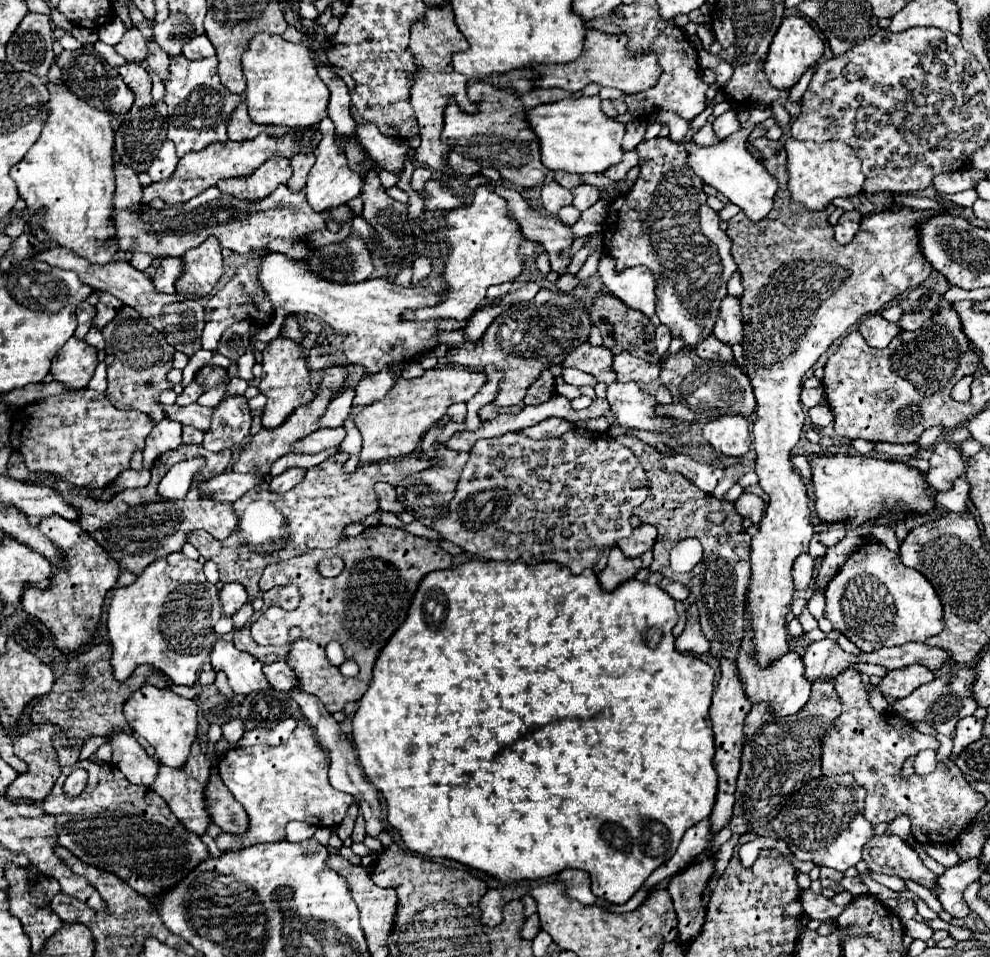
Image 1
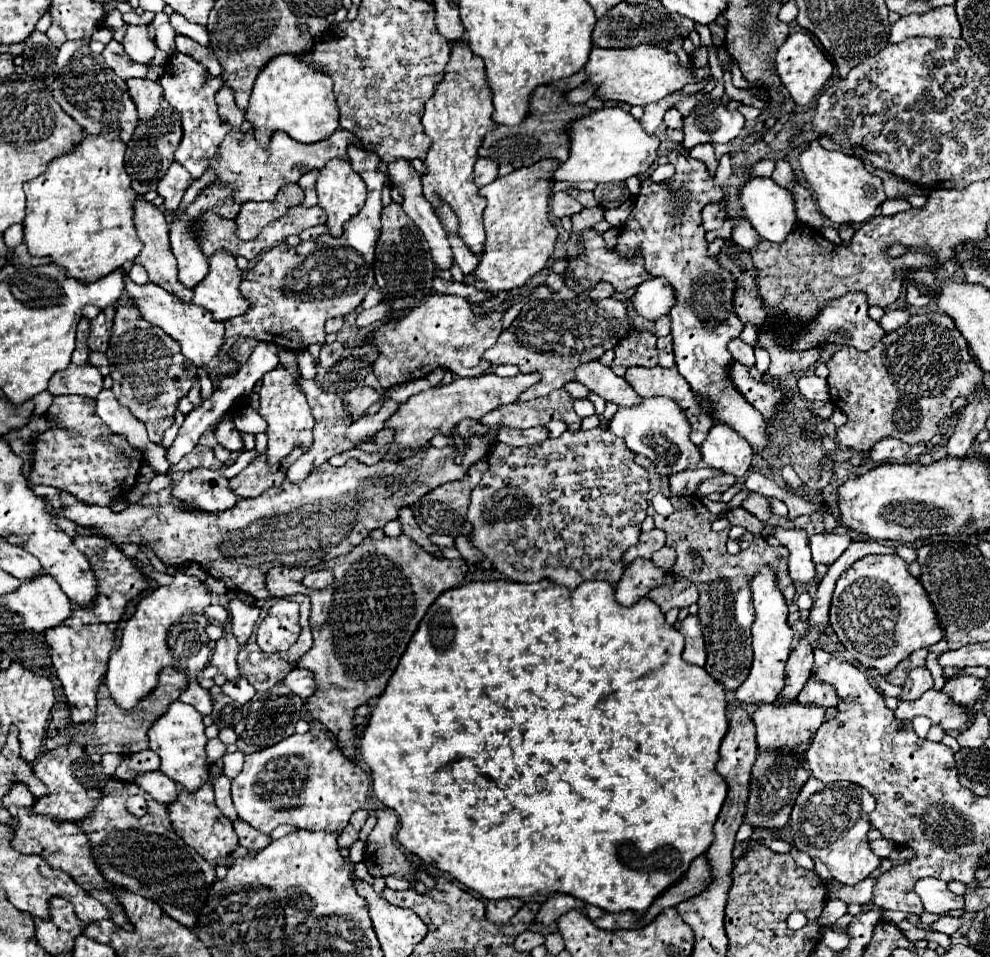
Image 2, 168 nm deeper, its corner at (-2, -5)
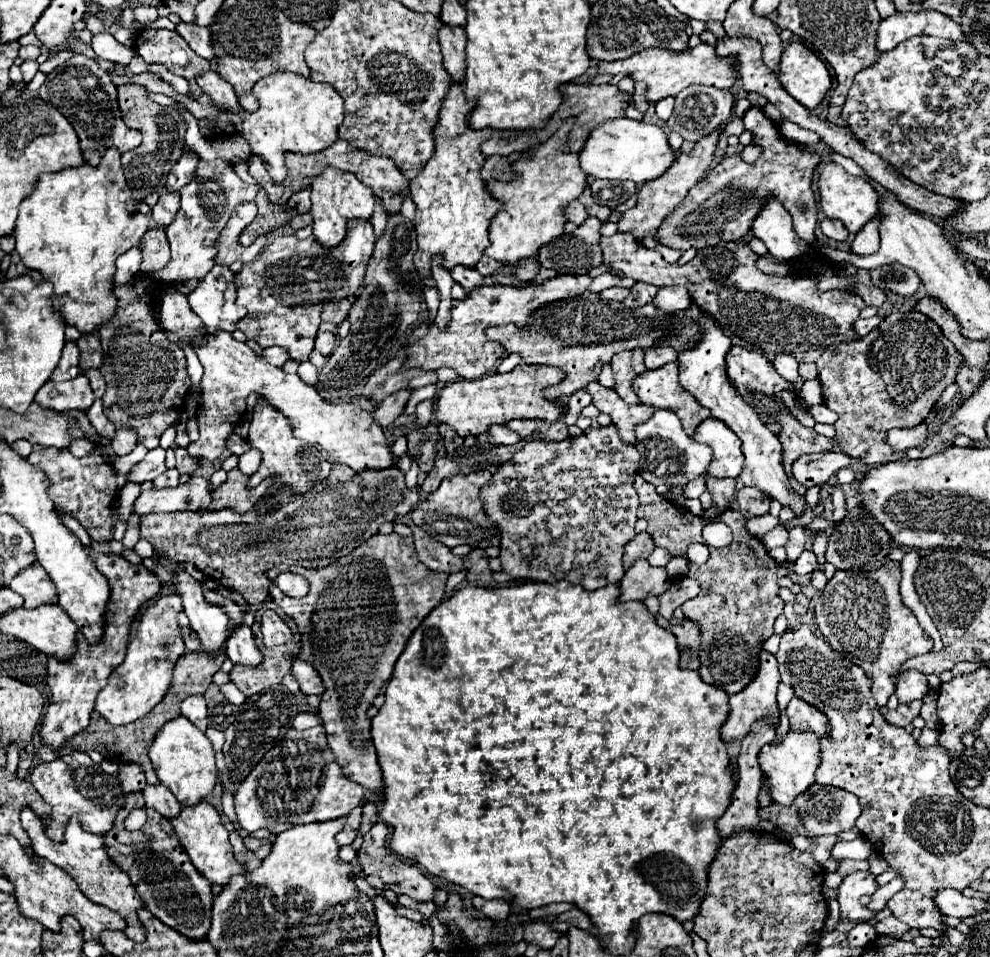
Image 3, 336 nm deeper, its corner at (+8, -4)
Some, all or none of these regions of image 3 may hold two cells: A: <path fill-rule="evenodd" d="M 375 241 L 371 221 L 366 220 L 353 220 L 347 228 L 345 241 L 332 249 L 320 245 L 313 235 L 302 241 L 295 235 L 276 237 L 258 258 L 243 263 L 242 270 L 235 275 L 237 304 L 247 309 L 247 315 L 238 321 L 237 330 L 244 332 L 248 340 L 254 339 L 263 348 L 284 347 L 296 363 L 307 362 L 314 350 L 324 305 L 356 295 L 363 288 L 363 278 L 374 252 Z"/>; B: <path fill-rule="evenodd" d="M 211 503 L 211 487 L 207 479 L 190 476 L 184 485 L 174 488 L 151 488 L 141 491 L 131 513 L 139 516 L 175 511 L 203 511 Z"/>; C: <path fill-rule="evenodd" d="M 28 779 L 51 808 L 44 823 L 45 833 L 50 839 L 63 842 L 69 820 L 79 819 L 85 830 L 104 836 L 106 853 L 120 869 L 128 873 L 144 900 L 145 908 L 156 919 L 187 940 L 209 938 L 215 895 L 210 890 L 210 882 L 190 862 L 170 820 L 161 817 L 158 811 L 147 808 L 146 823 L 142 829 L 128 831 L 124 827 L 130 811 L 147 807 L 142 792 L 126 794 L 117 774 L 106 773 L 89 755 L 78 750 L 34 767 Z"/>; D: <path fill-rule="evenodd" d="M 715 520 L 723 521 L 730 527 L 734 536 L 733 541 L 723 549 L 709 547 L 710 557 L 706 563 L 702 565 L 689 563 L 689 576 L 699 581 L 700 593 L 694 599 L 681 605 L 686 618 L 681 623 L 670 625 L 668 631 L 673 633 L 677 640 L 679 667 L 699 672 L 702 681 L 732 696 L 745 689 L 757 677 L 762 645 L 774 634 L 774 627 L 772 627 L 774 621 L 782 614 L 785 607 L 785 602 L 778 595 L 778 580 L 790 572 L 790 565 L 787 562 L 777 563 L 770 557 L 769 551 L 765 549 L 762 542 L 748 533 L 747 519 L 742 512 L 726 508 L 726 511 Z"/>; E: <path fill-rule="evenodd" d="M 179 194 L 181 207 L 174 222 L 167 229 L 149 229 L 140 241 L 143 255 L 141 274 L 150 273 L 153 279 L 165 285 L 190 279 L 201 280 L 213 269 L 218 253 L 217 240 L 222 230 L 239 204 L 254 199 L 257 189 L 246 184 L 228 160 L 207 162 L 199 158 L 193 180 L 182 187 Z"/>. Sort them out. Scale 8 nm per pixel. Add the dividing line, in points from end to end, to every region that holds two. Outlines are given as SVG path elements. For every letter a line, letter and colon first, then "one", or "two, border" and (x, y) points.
A: one
B: one
C: two, border (127, 794), (124, 797), (123, 806), (116, 815), (116, 820), (105, 836)
D: two, border (686, 618), (693, 620), (700, 630), (700, 663), (695, 670)
E: two, border (165, 229), (170, 250), (169, 260), (161, 269), (150, 273)

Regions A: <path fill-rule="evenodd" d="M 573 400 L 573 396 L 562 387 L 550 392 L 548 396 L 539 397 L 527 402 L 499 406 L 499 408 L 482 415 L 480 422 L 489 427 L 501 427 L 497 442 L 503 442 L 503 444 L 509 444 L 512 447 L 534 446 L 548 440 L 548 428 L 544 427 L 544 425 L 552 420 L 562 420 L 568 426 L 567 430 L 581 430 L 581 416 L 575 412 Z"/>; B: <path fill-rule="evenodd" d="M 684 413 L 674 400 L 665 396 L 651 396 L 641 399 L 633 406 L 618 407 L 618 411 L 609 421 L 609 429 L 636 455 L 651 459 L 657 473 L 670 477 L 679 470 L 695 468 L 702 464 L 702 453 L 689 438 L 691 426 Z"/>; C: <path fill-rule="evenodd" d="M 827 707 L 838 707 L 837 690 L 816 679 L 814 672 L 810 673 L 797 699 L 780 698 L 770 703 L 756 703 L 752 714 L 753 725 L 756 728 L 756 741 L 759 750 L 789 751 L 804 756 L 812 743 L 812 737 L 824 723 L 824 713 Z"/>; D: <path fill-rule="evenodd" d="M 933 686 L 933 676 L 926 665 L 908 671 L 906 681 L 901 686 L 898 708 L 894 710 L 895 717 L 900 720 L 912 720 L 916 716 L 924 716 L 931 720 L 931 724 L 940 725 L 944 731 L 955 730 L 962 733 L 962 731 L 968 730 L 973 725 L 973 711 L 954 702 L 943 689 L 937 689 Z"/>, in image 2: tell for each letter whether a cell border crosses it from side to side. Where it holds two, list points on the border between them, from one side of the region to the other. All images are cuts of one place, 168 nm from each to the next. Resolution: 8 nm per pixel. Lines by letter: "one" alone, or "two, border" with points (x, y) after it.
A: two, border (500, 426), (504, 425), (514, 428), (527, 428), (535, 425), (543, 426)
B: one
C: two, border (797, 698), (800, 702), (815, 703), (824, 709)
D: two, border (932, 686), (915, 699), (900, 700)

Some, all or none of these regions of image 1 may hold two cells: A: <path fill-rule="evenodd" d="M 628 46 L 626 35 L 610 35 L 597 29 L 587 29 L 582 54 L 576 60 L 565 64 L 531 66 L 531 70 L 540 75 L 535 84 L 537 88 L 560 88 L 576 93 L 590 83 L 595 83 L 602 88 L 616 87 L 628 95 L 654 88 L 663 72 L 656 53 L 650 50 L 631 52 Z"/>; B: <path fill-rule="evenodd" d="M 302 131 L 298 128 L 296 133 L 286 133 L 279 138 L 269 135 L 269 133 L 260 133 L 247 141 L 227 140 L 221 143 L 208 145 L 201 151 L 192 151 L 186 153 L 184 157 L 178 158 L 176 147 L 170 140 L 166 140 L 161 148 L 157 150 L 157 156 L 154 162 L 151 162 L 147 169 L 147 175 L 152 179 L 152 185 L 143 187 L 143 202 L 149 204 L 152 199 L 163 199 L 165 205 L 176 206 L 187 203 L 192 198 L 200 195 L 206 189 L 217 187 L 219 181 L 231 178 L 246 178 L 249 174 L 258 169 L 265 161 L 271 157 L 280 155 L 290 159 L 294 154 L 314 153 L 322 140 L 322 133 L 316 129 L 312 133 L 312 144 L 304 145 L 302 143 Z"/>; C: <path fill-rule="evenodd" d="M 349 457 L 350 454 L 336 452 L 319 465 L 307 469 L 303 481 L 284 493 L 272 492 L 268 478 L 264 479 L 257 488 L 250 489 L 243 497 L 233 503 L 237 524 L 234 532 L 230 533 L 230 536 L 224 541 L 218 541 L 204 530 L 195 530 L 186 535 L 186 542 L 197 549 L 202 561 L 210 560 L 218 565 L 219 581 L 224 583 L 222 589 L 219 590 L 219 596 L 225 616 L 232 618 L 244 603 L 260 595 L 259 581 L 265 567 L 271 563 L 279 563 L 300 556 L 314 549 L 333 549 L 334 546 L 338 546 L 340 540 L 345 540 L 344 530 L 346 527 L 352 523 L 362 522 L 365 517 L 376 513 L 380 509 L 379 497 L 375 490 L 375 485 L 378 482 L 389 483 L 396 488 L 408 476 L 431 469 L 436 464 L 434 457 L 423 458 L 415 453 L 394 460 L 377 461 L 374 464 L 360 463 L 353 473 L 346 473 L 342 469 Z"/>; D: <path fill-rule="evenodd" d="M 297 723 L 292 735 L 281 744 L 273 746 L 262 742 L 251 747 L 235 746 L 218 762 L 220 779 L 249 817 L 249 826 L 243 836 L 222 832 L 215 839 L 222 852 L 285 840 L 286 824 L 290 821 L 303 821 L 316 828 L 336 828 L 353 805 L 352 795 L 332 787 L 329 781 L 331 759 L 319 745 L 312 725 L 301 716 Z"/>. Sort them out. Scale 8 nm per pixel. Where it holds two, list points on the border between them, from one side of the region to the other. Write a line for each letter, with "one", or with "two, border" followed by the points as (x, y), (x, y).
A: one
B: two, border (180, 158), (175, 169), (167, 179), (153, 182)
C: two, border (224, 584), (231, 581), (238, 582), (250, 598)
D: one

